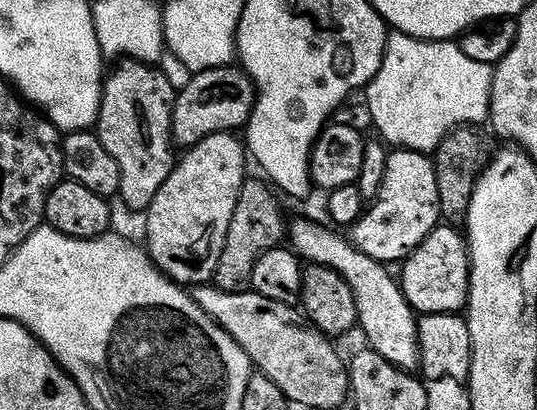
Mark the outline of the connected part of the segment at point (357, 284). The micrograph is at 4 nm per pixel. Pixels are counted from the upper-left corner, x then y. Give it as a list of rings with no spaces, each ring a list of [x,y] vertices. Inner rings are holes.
[[[295,220],[289,224],[290,247],[304,261],[324,264],[326,268],[337,270],[345,278],[349,290],[353,292],[358,331],[363,331],[366,343],[381,358],[389,358],[399,368],[414,369],[419,362],[419,339],[417,338],[417,316],[405,298],[398,279],[386,264],[361,254],[346,235],[338,236],[326,223],[314,224],[311,220]]]

